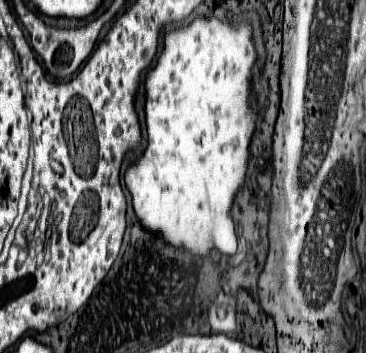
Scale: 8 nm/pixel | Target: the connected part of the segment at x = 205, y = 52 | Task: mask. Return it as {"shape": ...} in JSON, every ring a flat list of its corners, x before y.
{"shape":[[196,18,192,24,174,30,166,34,164,40,164,52,158,58,158,64,148,72,146,76,146,130,148,130,148,146,144,154,136,160,134,166,126,172,126,186,132,194,134,212,140,220,140,224,152,232,160,232,164,240,172,242,174,246,182,246,192,254,206,256,212,248,220,250,222,254,234,254,236,252,236,234,234,234,234,222,230,218,230,206,234,200,234,194,244,184,246,176,246,162,248,162,248,144,256,126,256,106,250,102,250,78,252,78,252,66,256,60,254,44,252,44,252,30,248,24,226,24,216,18]]}

